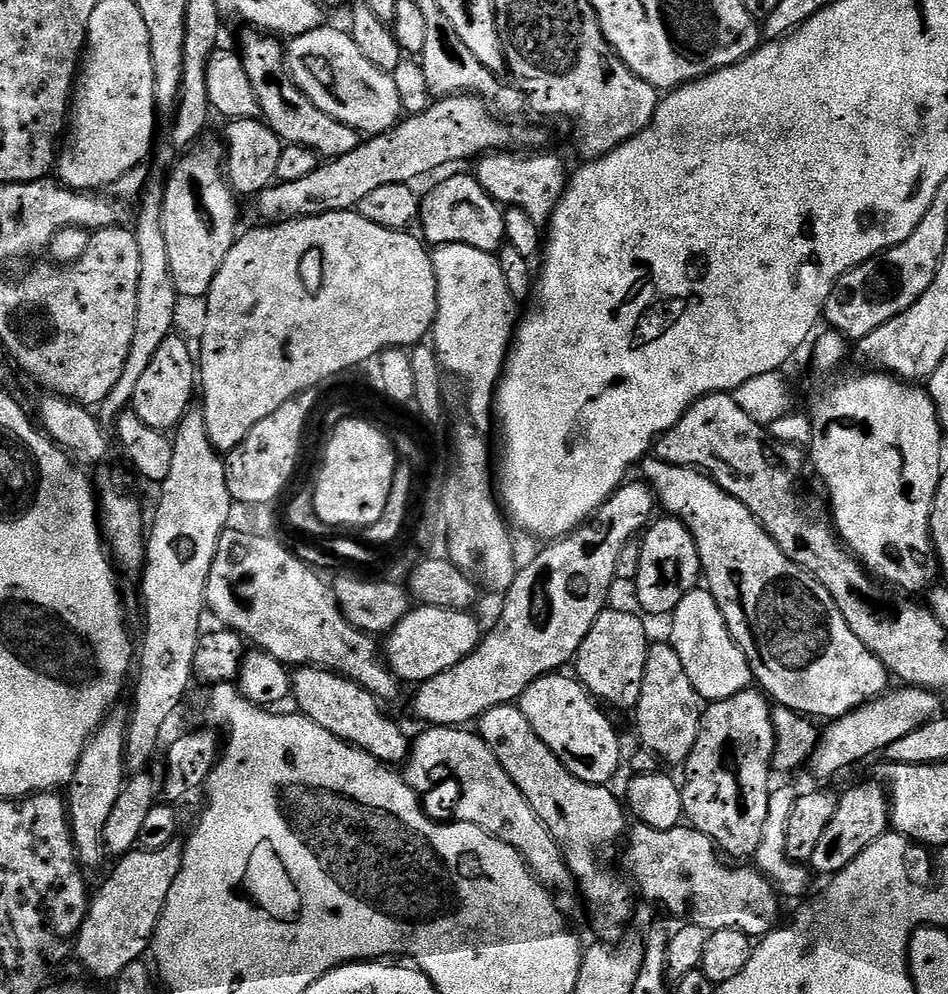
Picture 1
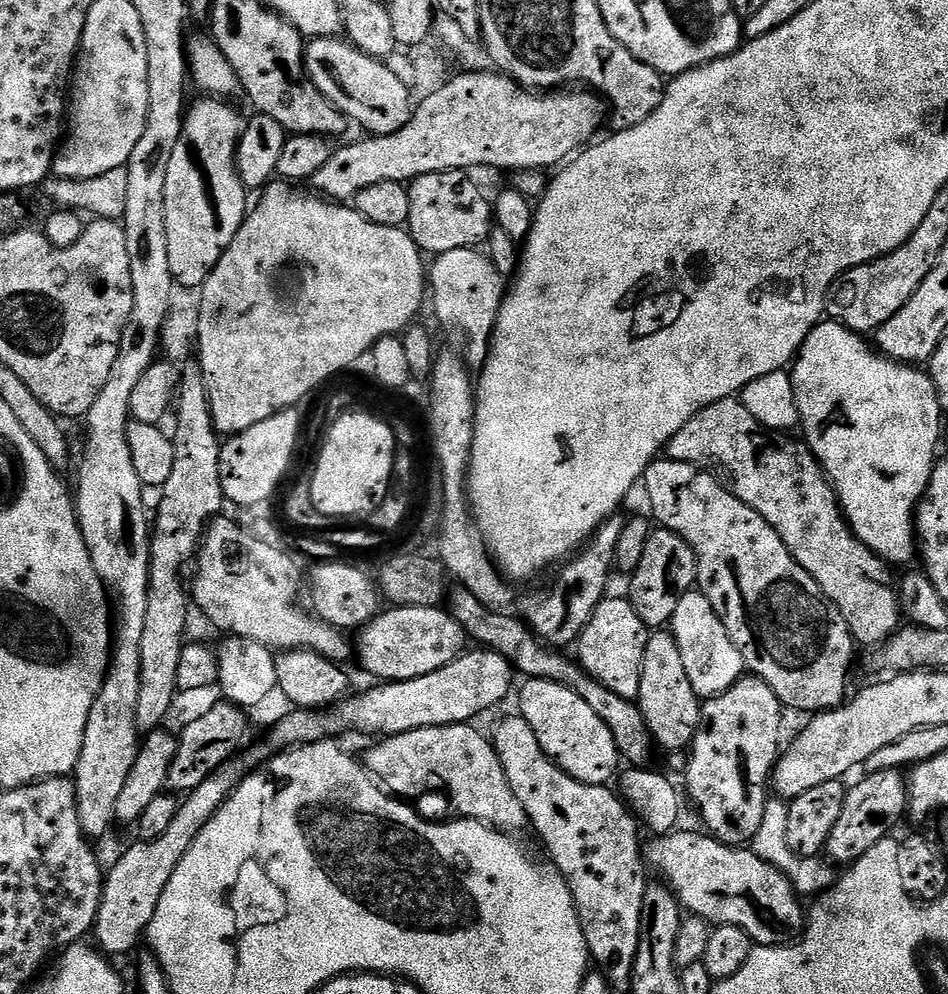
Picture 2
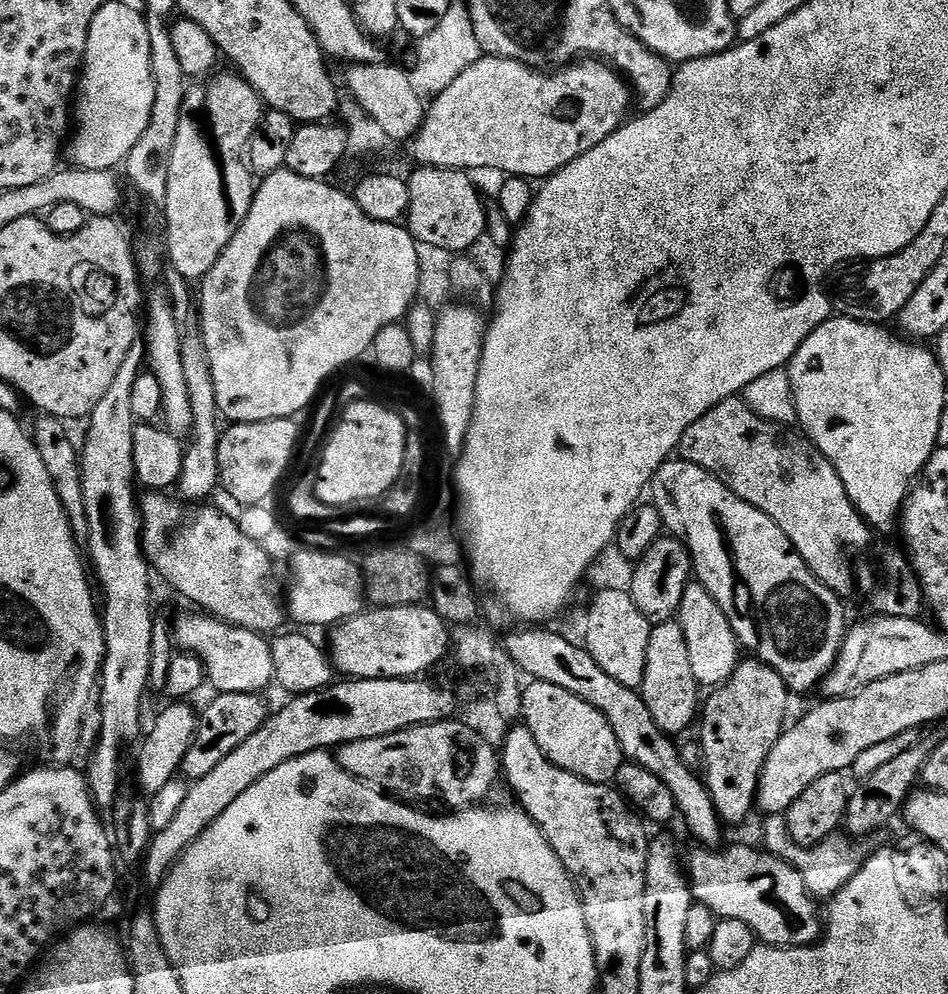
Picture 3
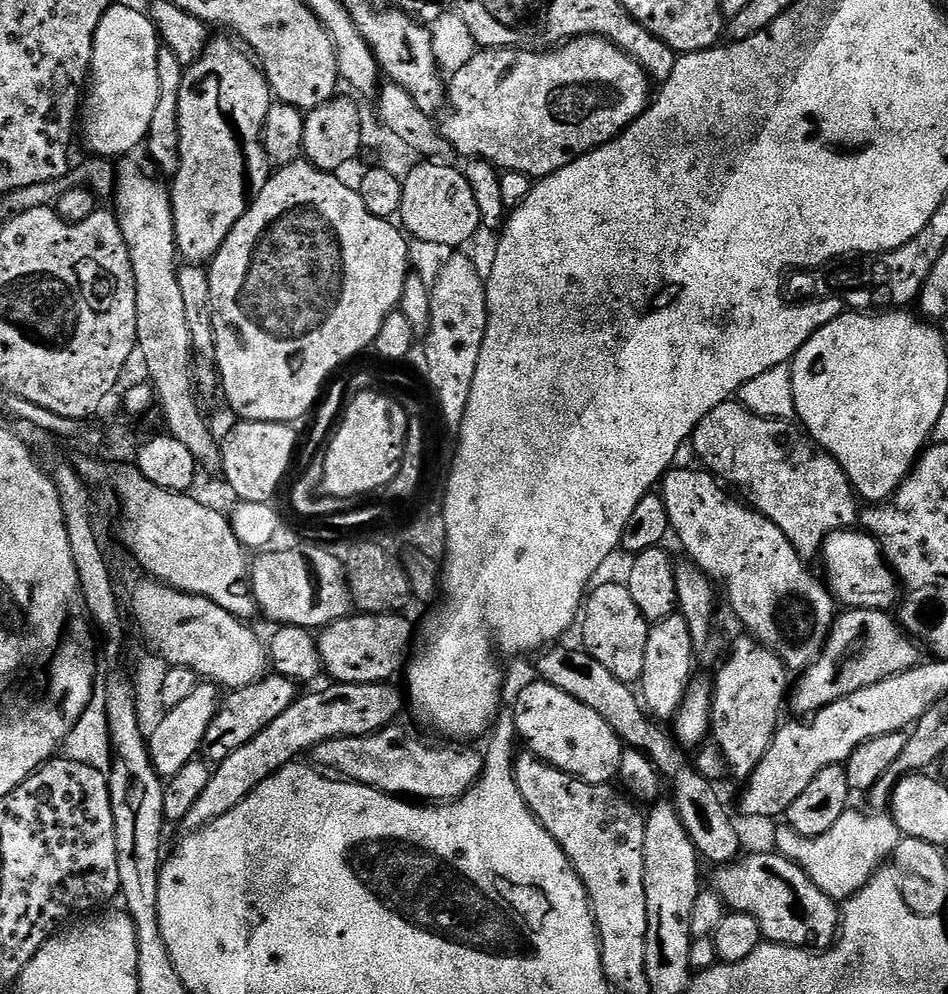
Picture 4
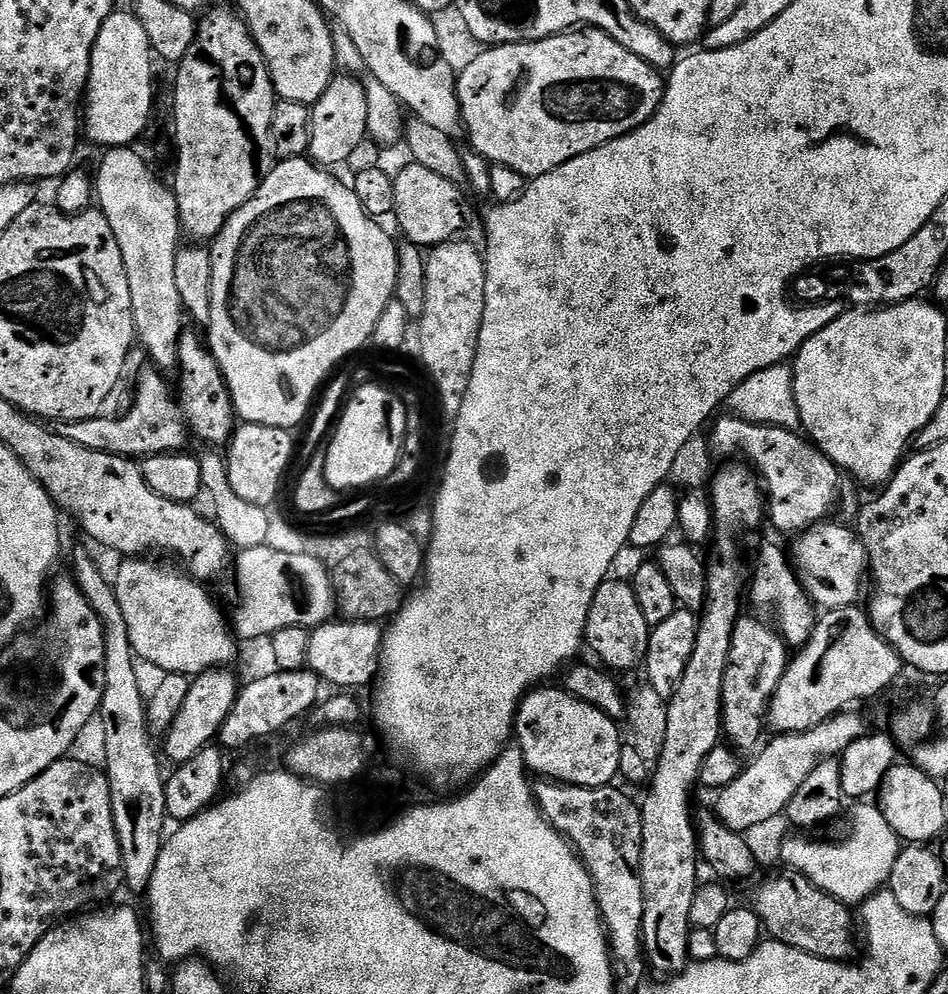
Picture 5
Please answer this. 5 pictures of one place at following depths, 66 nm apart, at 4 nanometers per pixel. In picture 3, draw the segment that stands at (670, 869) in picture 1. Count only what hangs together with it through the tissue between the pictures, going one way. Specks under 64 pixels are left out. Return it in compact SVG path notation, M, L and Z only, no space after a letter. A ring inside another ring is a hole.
M740 844L737 848L726 848L713 850L696 846L686 856L686 875L692 886L693 901L706 906L719 919L746 922L746 926L754 930L759 943L771 944L774 948L807 948L817 943L822 936L822 912L816 909L817 897L808 893L802 874L798 874L798 870L782 858L759 847L747 848Z

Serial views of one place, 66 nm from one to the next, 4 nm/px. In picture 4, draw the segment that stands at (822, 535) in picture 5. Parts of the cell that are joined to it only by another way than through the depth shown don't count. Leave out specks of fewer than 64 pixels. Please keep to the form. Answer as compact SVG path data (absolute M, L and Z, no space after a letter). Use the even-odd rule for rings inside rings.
M863 530L835 532L824 539L823 556L824 572L828 575L826 587L845 609L891 613L901 603L902 588L898 577L875 536L869 536Z

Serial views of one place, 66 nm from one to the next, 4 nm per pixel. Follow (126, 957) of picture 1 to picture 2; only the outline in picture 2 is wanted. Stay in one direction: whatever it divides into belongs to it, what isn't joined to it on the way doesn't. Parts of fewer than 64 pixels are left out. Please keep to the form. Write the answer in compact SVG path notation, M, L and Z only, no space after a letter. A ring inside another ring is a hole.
M252 748L249 752L244 750L233 755L231 760L218 766L200 786L187 793L179 801L174 814L174 822L170 822L170 826L166 826L166 834L153 840L135 842L136 844L130 845L117 858L116 865L112 869L110 867L107 869L104 877L104 894L94 925L94 937L96 936L97 940L95 943L101 952L109 957L117 958L116 956L122 955L123 952L130 951L139 940L145 939L150 922L154 918L154 910L158 910L158 902L162 902L162 890L166 890L166 882L170 882L170 878L174 878L174 870L178 870L178 862L182 862L182 858L186 858L186 850L190 850L190 846L194 846L198 834L202 834L202 830L208 825L210 818L214 818L214 814L218 814L218 810L232 796L232 791L243 782L245 776L255 772L269 759L269 756L270 752L264 748Z

